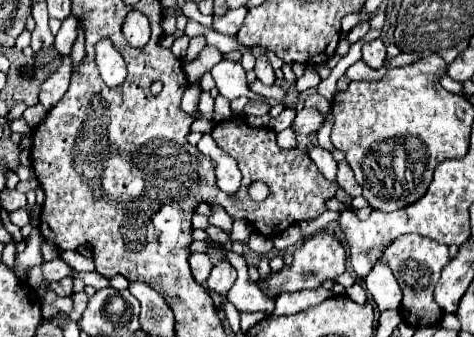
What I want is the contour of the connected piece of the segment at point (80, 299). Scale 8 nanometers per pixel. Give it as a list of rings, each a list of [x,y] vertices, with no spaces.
[[[80,292],[77,294],[73,293],[72,298],[74,302],[74,309],[69,315],[69,318],[73,321],[78,321],[81,318],[85,308],[87,307],[88,296],[85,292]]]

